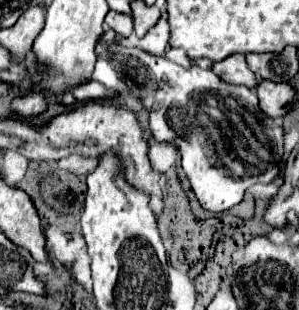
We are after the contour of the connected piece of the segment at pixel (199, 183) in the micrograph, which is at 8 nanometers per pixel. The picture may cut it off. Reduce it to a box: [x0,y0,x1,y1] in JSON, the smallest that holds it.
[112,43,282,211]

